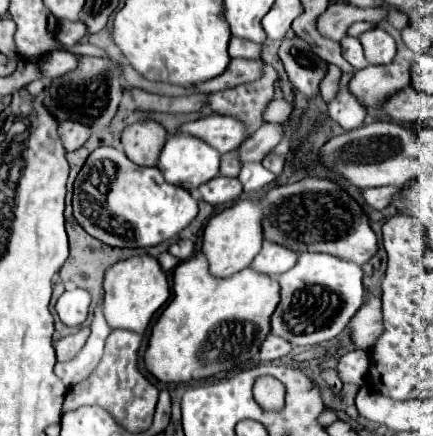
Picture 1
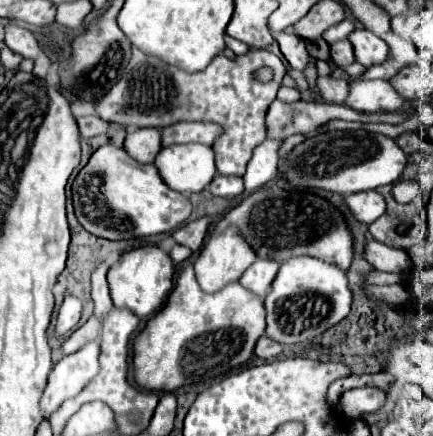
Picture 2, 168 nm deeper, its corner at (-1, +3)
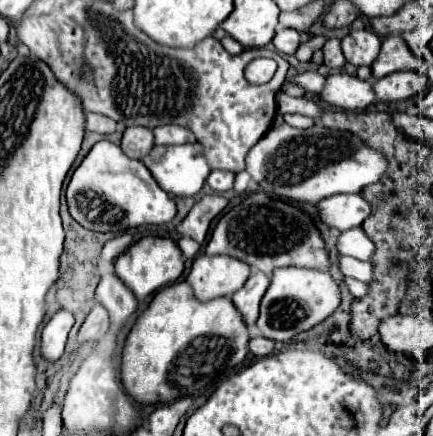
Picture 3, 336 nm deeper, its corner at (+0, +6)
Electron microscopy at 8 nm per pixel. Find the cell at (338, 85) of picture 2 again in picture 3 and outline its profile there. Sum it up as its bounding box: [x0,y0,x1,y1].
[286,71,326,93]

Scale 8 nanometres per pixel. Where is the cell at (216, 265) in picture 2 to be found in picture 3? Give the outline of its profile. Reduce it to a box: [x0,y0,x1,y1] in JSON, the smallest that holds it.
[188,255,250,299]

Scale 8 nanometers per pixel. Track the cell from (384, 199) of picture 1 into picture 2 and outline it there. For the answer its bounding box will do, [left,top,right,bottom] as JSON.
[345,190,385,224]

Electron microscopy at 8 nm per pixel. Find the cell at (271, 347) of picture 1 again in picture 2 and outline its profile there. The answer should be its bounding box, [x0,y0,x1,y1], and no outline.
[255,336,283,360]

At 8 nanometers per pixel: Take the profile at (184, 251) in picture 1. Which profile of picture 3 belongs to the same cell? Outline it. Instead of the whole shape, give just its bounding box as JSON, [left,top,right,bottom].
[176,195,228,243]

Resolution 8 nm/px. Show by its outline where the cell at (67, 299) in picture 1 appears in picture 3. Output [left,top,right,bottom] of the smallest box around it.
[40,309,74,361]

